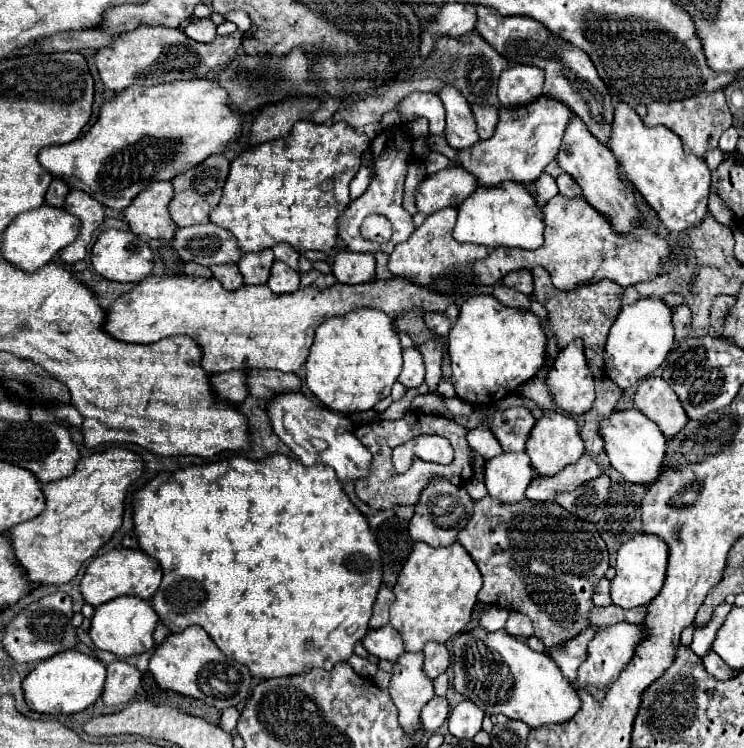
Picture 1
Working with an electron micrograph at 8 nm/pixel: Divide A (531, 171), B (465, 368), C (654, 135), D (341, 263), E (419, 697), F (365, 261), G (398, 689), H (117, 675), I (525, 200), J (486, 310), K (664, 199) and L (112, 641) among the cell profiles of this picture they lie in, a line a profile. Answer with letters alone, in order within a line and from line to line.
A
B J
C K
D F
E G
H
I
L

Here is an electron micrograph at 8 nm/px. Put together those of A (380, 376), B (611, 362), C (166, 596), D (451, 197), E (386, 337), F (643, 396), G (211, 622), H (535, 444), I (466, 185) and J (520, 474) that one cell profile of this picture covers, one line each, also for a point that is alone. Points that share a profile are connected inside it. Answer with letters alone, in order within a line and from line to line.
A E
B
C G
D I
F
H
J

